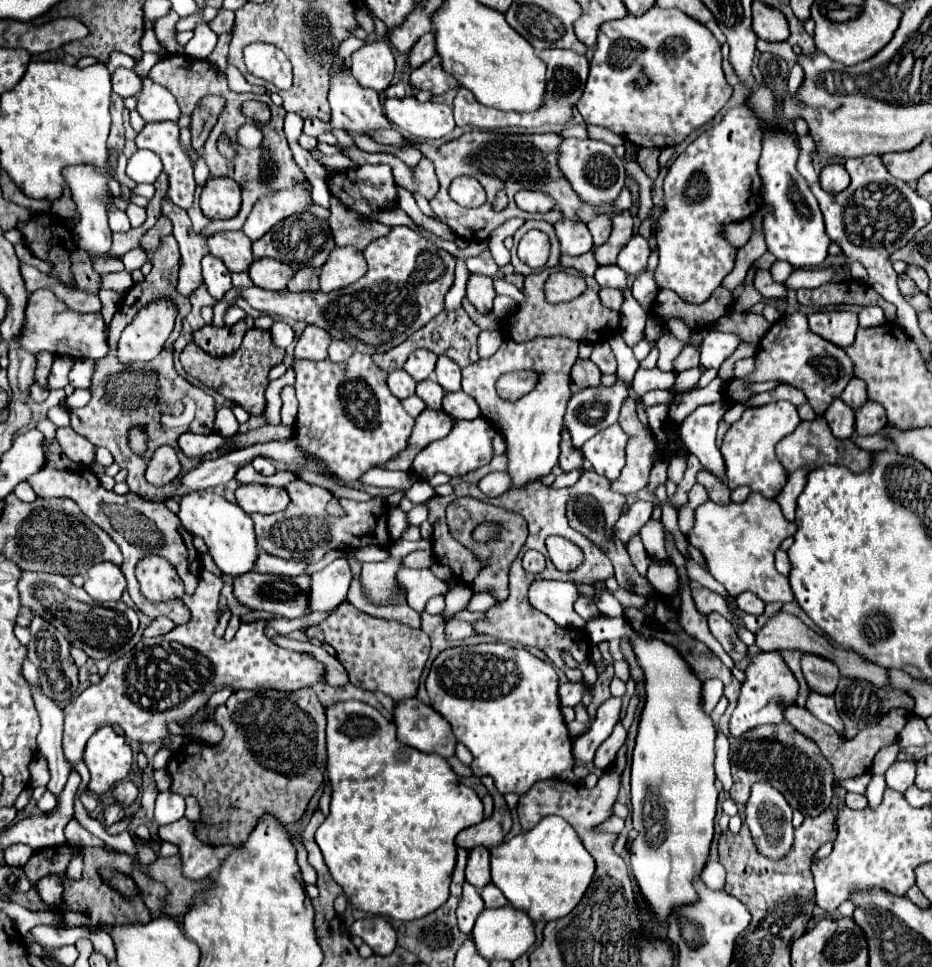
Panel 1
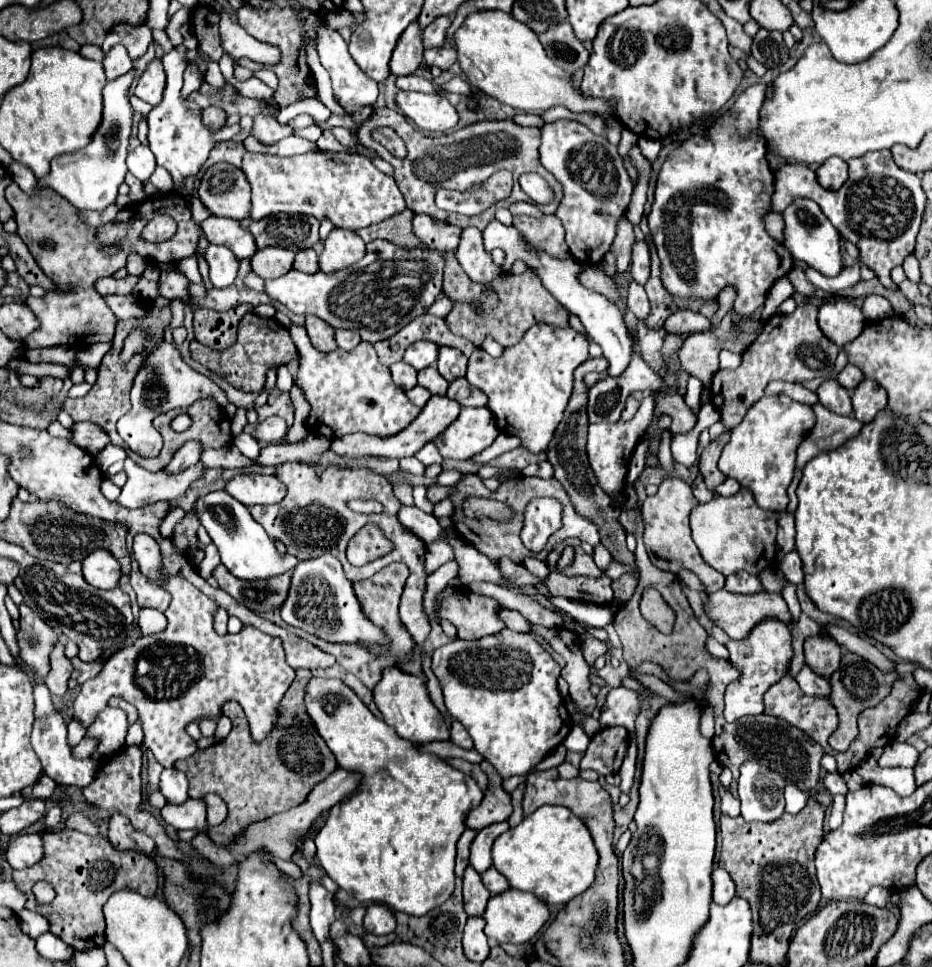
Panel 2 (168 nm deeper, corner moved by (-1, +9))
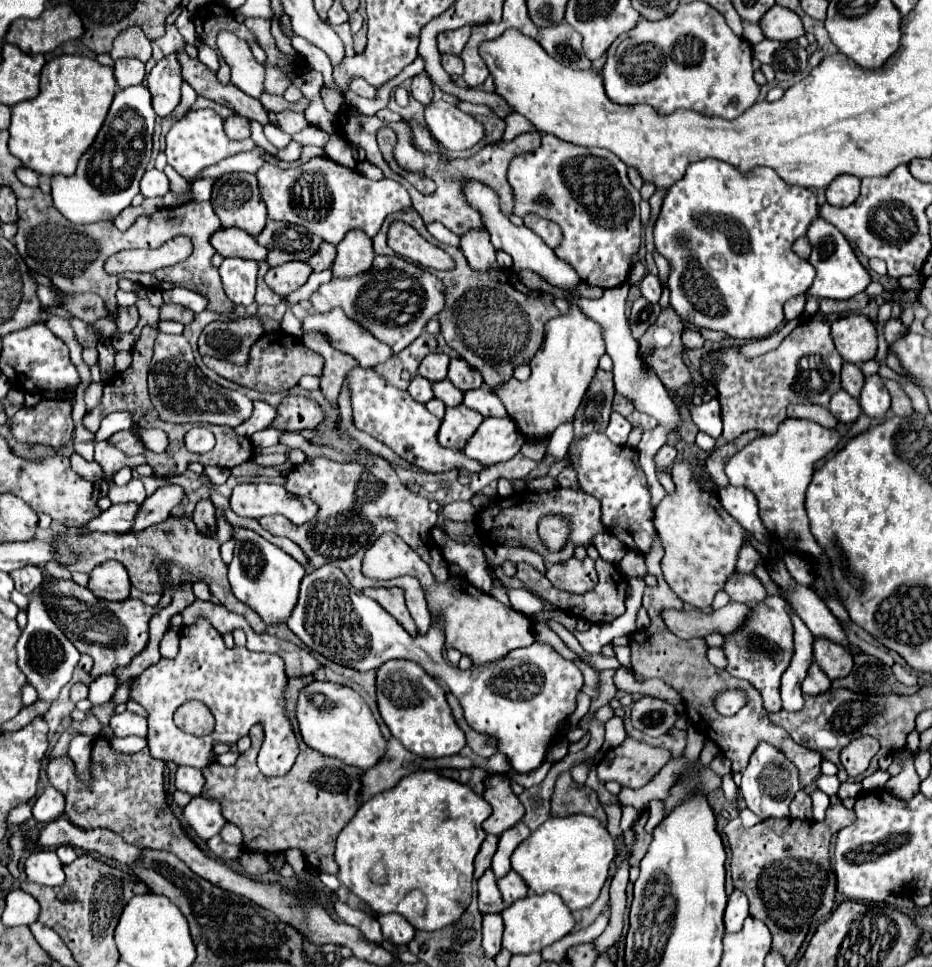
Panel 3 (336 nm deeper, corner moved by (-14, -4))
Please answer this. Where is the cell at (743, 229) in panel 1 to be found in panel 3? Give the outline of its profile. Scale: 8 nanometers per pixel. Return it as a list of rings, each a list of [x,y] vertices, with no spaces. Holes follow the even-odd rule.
[[[805,236],[797,238],[795,244],[793,244],[793,252],[795,252],[797,256],[801,256],[801,258],[809,258],[809,254],[811,254],[811,244],[809,244],[809,240],[807,240]]]

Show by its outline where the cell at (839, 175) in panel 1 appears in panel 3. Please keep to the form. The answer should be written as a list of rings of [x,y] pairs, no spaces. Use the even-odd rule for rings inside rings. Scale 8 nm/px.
[[[841,174],[827,186],[827,202],[831,206],[853,204],[855,198],[859,196],[859,188],[861,188],[861,180],[857,176]]]

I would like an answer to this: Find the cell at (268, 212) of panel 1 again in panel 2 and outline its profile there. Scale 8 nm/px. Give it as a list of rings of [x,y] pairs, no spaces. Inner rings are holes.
[[[308,151],[292,157],[246,153],[242,171],[252,187],[250,219],[254,221],[274,213],[302,213],[314,215],[318,221],[328,219],[342,229],[358,231],[406,209],[396,181],[378,171],[370,159],[348,151]]]

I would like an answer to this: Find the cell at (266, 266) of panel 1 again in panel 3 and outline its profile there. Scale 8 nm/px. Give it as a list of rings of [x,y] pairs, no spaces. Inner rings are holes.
[[[285,262],[281,266],[269,268],[269,272],[265,274],[265,282],[279,296],[287,296],[293,290],[301,288],[311,272],[313,270],[307,262]]]

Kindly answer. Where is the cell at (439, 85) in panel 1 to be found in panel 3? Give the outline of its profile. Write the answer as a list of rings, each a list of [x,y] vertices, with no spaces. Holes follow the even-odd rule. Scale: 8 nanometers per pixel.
[[[443,54],[443,60],[441,60],[443,68],[447,74],[451,76],[461,76],[463,74],[463,60],[459,56],[451,56],[451,54]]]

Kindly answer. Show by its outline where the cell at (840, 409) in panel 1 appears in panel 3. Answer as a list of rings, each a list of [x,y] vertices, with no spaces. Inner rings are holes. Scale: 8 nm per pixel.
[[[839,390],[833,398],[831,398],[831,404],[829,404],[829,410],[831,414],[843,422],[843,424],[853,424],[859,416],[861,416],[861,406],[859,406],[859,400],[849,396],[847,392]]]

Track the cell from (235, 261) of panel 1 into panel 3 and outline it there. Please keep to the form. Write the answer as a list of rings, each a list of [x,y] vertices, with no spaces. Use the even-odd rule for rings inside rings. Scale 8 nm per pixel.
[[[219,228],[211,236],[211,246],[221,256],[235,256],[235,258],[255,260],[255,262],[263,262],[267,258],[267,248],[257,244],[257,240],[251,234],[239,228]]]

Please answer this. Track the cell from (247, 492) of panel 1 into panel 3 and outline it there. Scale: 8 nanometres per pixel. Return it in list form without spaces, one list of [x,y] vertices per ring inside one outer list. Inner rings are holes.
[[[239,484],[231,494],[231,508],[239,516],[263,518],[269,514],[283,514],[293,524],[305,524],[317,512],[315,504],[307,498],[291,496],[279,484]]]

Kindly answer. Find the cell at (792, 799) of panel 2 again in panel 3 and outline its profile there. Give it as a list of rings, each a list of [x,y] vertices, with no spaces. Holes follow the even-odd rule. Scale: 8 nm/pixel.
[[[799,790],[791,802],[791,818],[799,820],[813,820],[813,808],[811,808],[811,796],[805,790]]]

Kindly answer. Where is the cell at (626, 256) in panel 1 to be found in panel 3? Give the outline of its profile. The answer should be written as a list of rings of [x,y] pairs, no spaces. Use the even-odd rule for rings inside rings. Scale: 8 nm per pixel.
[[[647,274],[641,284],[639,284],[639,290],[641,290],[641,296],[647,298],[649,302],[659,302],[659,296],[661,296],[661,280],[659,276],[655,274]]]

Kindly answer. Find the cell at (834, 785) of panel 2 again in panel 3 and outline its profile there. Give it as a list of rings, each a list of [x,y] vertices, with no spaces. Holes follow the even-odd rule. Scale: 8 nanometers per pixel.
[[[819,776],[817,786],[819,786],[819,790],[823,790],[823,792],[829,794],[829,796],[837,796],[841,782],[839,782],[837,776]]]

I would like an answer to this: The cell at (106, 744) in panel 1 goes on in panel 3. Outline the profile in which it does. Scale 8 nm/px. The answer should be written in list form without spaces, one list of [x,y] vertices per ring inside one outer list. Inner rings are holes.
[[[125,710],[123,714],[115,714],[111,718],[111,728],[117,738],[127,738],[127,736],[147,736],[147,720]]]

